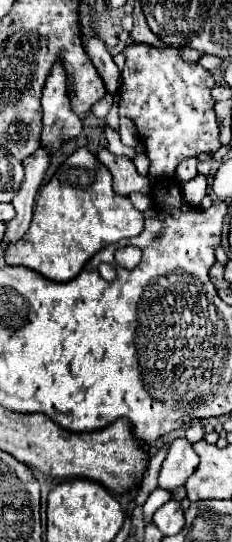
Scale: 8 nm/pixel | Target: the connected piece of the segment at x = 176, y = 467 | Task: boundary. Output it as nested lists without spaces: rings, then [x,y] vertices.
[[[177,437],[171,443],[169,453],[161,465],[159,487],[171,491],[183,485],[187,475],[191,475],[191,471],[195,471],[197,465],[199,465],[199,455],[195,453],[193,443],[189,443],[185,437]]]

